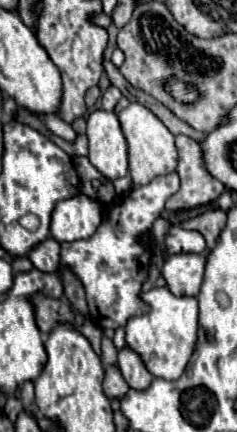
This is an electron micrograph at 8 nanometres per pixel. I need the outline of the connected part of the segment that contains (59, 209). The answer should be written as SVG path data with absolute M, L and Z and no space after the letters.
M76 194L74 198L66 198L56 204L52 212L50 232L58 242L74 242L90 238L100 222L100 204L86 194Z

